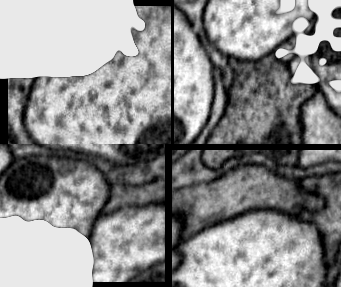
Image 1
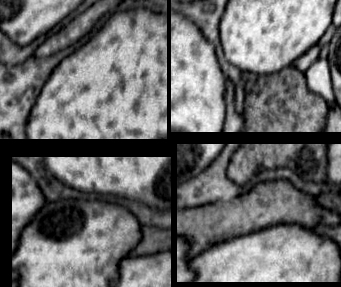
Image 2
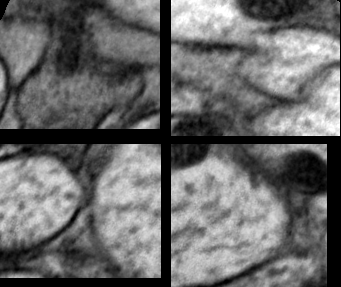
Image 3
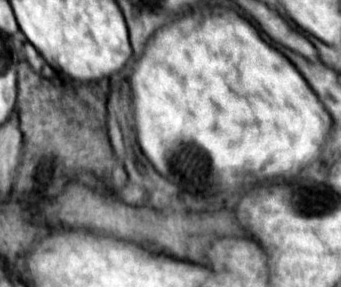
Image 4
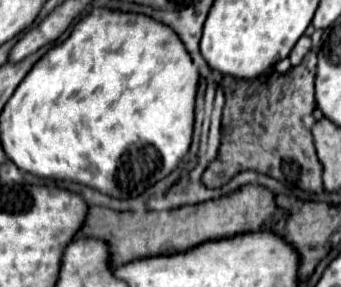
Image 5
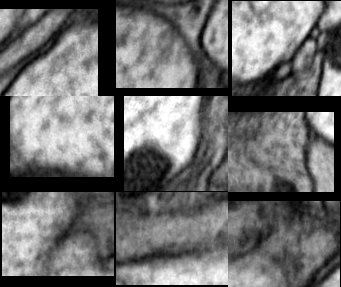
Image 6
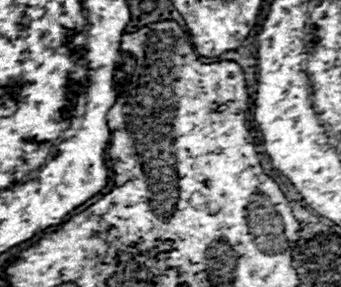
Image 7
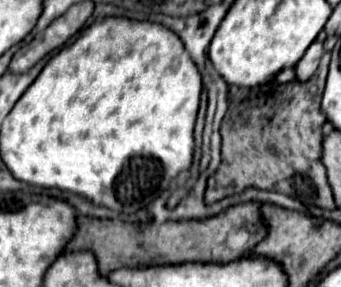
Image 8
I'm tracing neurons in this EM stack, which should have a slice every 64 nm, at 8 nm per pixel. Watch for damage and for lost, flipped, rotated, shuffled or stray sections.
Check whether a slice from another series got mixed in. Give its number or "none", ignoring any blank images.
7

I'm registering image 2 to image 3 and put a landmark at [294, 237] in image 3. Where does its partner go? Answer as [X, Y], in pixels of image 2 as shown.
[31, 162]

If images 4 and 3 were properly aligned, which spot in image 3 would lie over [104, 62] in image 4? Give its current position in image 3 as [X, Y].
[67, 180]

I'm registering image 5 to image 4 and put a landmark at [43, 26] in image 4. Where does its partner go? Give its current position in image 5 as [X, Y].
[288, 19]

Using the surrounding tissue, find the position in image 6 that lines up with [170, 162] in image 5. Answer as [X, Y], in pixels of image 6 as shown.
[180, 161]

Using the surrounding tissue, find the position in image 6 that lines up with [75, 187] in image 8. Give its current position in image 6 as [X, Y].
[76, 171]

